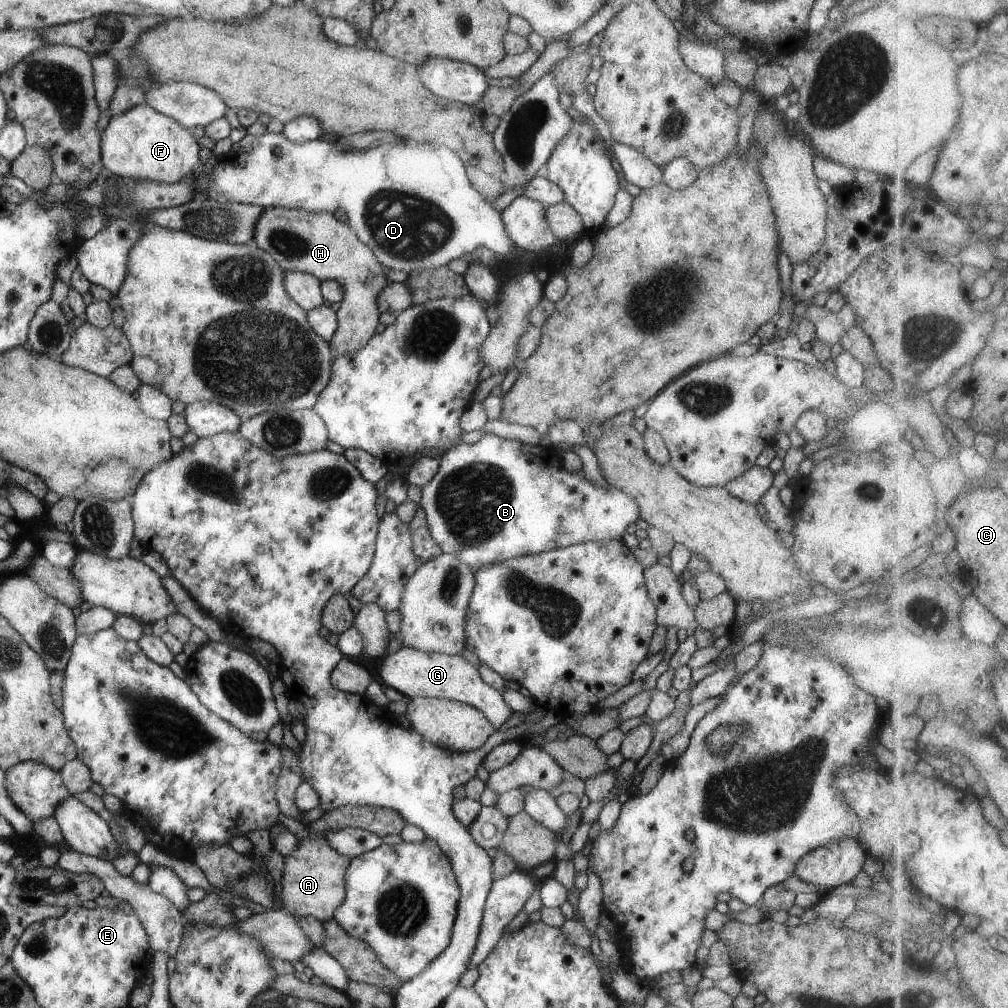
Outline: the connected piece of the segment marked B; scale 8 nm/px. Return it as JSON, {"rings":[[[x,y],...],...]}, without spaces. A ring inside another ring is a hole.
{"rings":[[[486,433],[478,442],[474,444],[458,443],[450,447],[439,459],[438,472],[432,480],[428,481],[421,489],[421,499],[419,506],[424,509],[427,525],[433,539],[442,548],[442,552],[458,555],[459,559],[472,567],[474,572],[486,565],[502,563],[503,560],[524,555],[535,555],[550,549],[559,549],[573,544],[585,543],[588,541],[607,541],[610,539],[622,539],[626,533],[626,528],[636,522],[641,517],[637,502],[633,496],[628,495],[619,488],[607,485],[606,487],[598,486],[590,482],[584,475],[584,471],[569,471],[564,465],[560,451],[551,450],[549,447],[543,447],[540,444],[524,444],[512,439],[504,439],[495,433]]]}

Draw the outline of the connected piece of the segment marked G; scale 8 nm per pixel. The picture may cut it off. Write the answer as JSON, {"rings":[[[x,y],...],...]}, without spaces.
{"rings":[[[402,645],[394,654],[387,655],[380,666],[382,682],[411,700],[416,697],[436,697],[469,704],[479,711],[498,730],[514,713],[502,698],[502,693],[480,677],[478,669],[462,655],[427,653]]]}

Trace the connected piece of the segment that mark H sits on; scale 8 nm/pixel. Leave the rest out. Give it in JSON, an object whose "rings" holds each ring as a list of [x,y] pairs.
{"rings":[[[264,209],[255,224],[252,243],[269,252],[283,271],[302,271],[316,276],[318,280],[337,280],[343,286],[343,299],[337,310],[338,328],[328,344],[334,358],[350,355],[360,350],[375,335],[381,312],[377,307],[379,292],[389,283],[387,268],[374,256],[373,250],[364,244],[348,224],[338,221],[330,213],[311,213],[300,209]]]}

